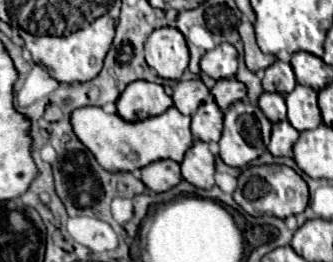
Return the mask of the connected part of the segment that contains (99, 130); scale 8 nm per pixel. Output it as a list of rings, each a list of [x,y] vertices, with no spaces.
[[[85,106],[73,112],[71,124],[77,138],[91,150],[101,168],[109,172],[133,172],[165,158],[181,162],[187,148],[191,148],[193,144],[193,136],[189,130],[191,118],[183,116],[175,106],[159,116],[137,122],[127,122],[119,114],[107,114],[99,106]]]

